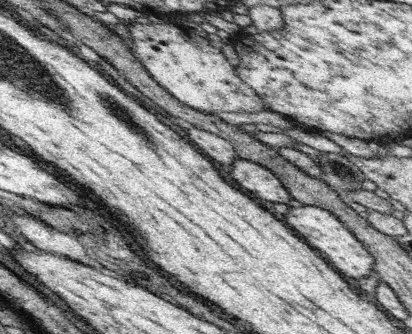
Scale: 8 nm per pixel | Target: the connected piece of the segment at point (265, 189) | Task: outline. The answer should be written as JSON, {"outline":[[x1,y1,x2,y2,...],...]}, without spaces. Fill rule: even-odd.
{"outline":[[236,158,231,166,232,179,266,201,288,203,292,198,283,183,266,167,248,159]]}

